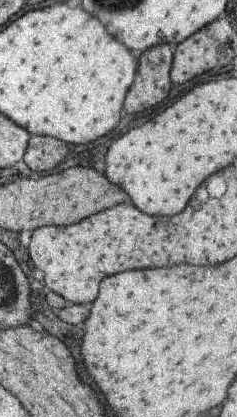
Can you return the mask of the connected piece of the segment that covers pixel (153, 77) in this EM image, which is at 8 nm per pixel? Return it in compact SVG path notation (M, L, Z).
M163 43L137 54L137 74L123 102L123 114L138 114L156 106L170 92L169 70L174 47Z

